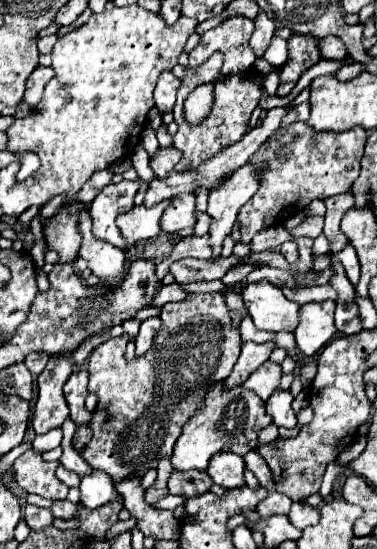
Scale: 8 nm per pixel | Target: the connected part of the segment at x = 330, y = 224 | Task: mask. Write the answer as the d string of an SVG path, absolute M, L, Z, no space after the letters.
M343 192L341 196L333 196L333 198L327 198L325 200L325 206L327 206L327 214L325 214L325 226L323 226L323 234L329 238L329 244L331 244L331 252L339 252L349 240L341 234L339 230L339 222L343 218L343 214L355 204L355 198L353 198L353 192Z

